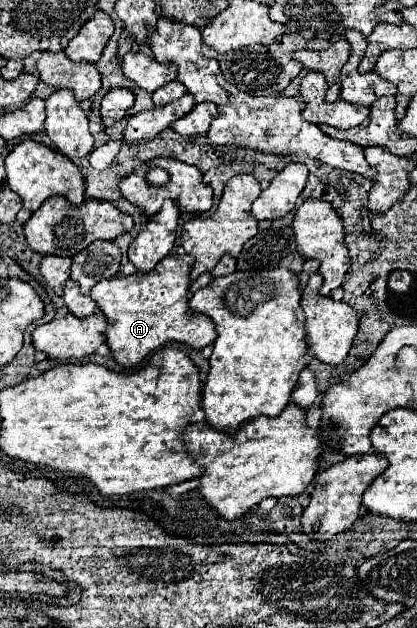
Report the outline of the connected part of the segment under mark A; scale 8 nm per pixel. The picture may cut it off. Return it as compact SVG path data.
M189 254L167 256L151 272L137 272L133 276L115 276L93 286L91 298L107 316L107 346L115 360L125 368L137 366L153 350L163 344L187 344L193 350L203 350L217 338L215 324L187 306L187 292L191 286L189 274L195 258Z

